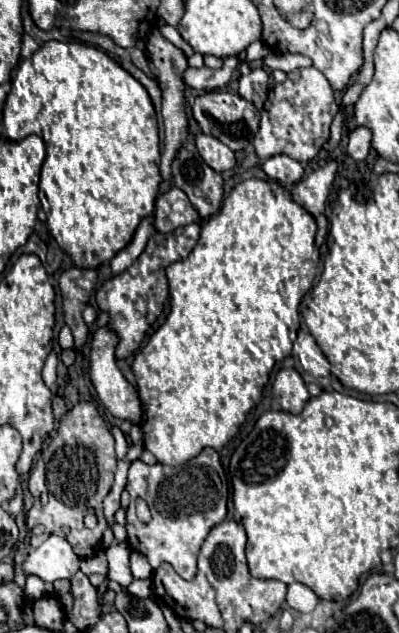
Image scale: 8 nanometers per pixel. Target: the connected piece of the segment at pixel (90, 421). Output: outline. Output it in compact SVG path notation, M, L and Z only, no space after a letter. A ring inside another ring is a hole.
M83 400L75 404L61 418L57 434L41 452L29 474L29 492L33 496L33 506L27 514L27 530L31 546L37 548L51 534L61 534L61 528L67 526L67 540L73 546L75 554L81 560L91 558L99 550L103 532L107 528L107 522L103 518L103 498L111 490L115 468L115 440L111 436L109 426L103 422L101 414L91 402ZM89 508L93 508L99 518L99 524L93 530L85 528L83 524L83 516Z

